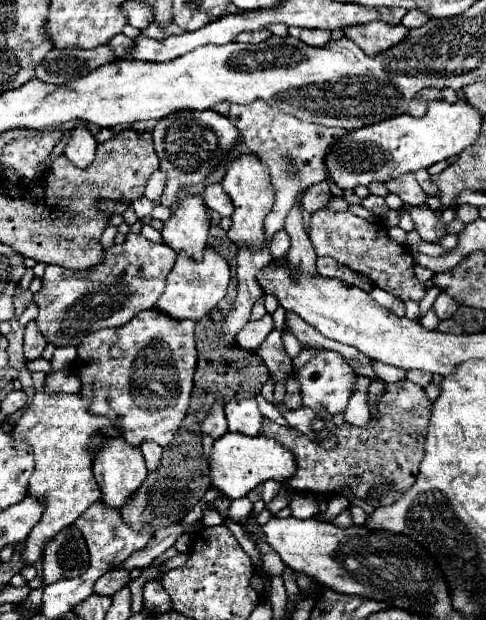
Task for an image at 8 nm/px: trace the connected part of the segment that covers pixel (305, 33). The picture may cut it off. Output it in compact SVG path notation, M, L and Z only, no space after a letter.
M289 27L289 35L301 39L303 43L311 45L311 47L323 47L329 39L331 33L323 31L323 29L299 29L299 27Z

